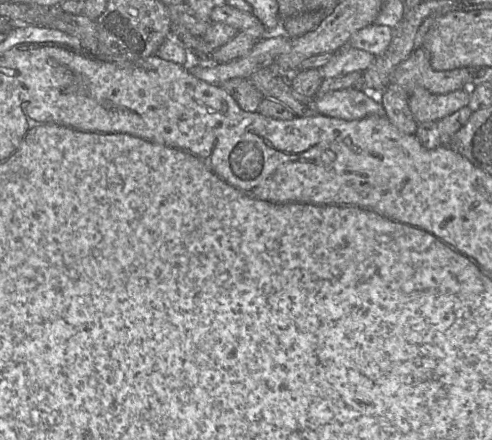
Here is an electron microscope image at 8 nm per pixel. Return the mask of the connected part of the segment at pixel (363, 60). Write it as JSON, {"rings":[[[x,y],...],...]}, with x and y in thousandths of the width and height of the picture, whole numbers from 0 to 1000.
{"rings":[[[705,102],[679,120],[669,143],[648,159],[657,180],[683,177],[717,164],[742,161],[762,132],[764,127],[746,116]]]}

